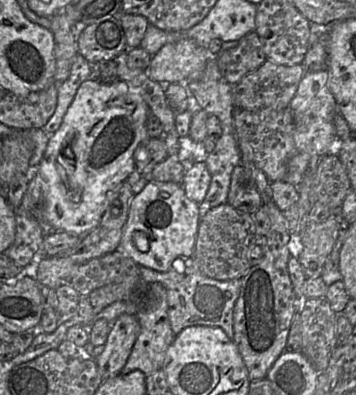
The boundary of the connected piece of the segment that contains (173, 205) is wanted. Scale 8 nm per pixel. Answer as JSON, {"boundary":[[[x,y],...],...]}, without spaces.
{"boundary":[[[148,182],[130,202],[118,249],[139,266],[167,272],[172,269],[175,259],[185,260],[193,255],[200,219],[199,204],[186,196],[182,185],[174,182]]]}

